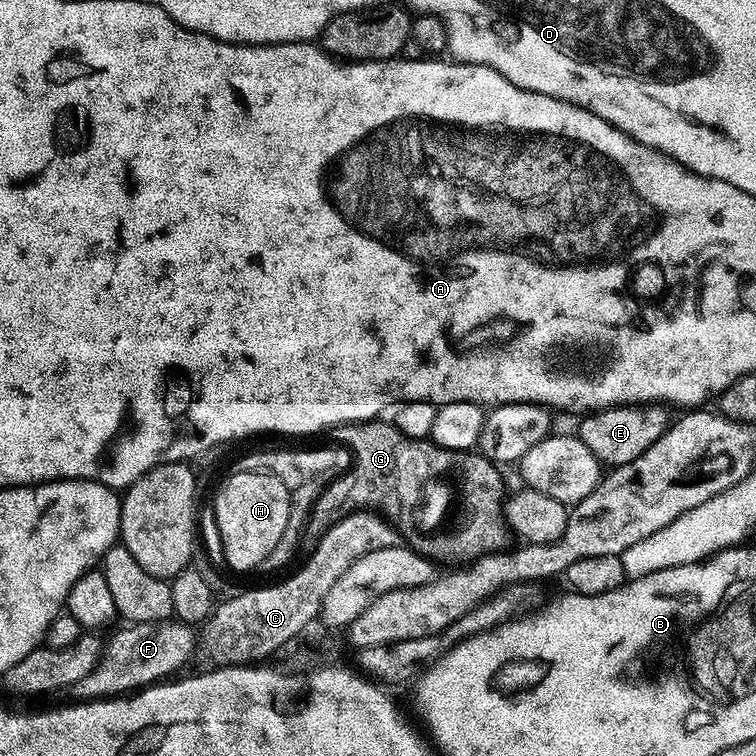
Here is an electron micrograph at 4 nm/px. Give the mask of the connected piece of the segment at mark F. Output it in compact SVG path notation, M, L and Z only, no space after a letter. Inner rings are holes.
M175 618L150 622L129 623L111 639L108 638L104 654L98 666L86 678L82 678L78 690L86 698L107 698L131 694L171 677L196 652L196 636L193 625L183 624ZM172 672L172 673L171 673Z

